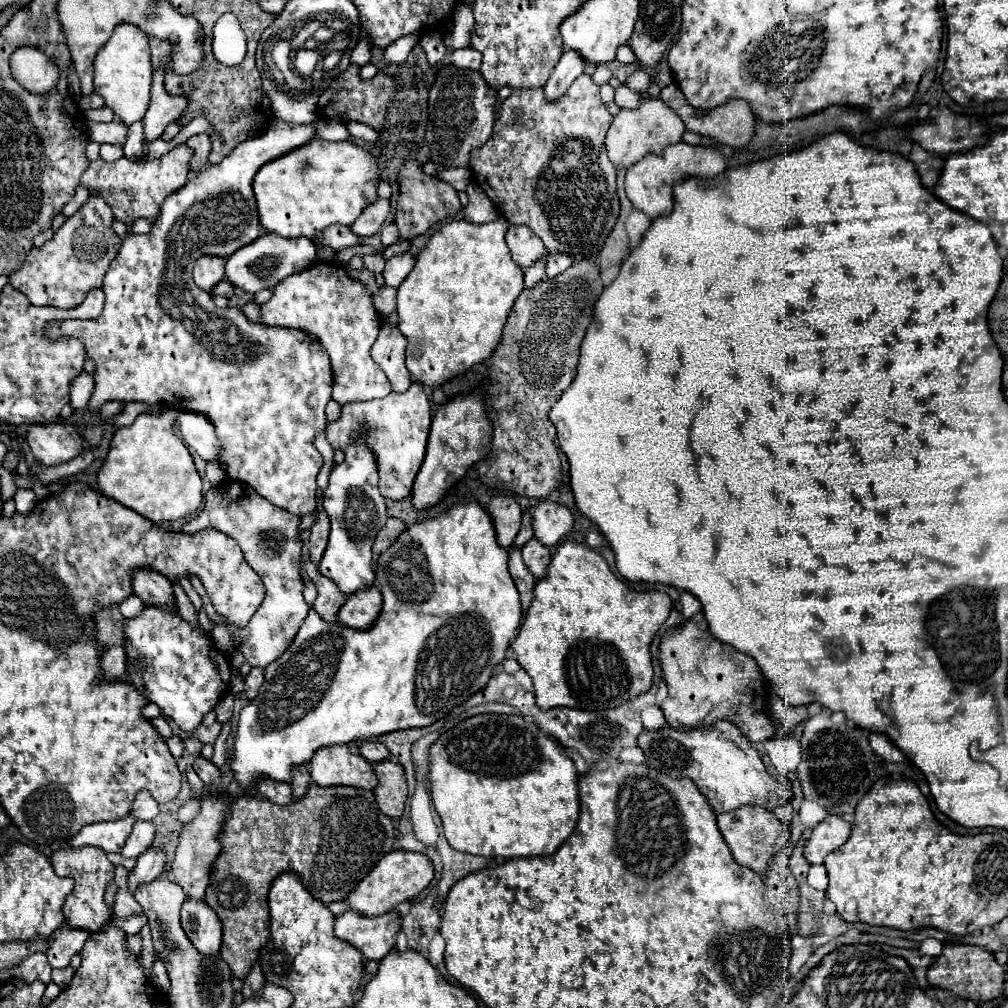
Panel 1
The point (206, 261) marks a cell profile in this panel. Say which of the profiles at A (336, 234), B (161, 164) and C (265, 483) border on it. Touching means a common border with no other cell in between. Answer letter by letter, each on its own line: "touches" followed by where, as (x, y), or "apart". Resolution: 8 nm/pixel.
A: apart
B: apart
C: touches (193, 267)

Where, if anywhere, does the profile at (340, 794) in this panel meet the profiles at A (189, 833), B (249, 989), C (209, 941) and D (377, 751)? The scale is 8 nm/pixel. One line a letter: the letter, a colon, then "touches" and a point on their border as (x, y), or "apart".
A: touches (219, 851)
B: touches (249, 970)
C: touches (220, 923)
D: apart

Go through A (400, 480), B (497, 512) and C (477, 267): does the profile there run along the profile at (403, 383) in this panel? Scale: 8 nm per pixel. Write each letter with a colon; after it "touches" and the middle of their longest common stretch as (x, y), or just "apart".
A: touches (404, 390)
B: apart
C: touches (404, 352)

